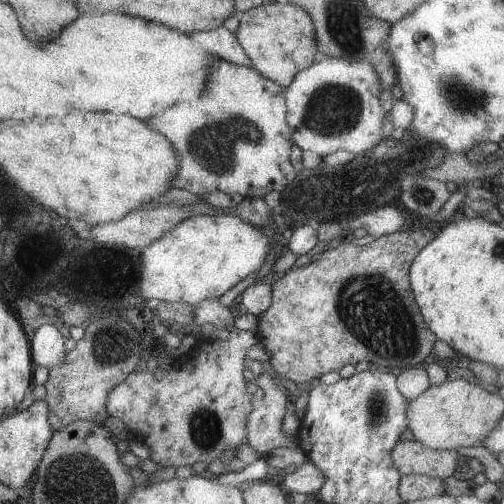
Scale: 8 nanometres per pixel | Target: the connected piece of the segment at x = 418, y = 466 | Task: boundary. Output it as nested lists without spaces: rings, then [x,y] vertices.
[[[397,441],[390,452],[393,466],[401,476],[406,474],[427,475],[438,479],[453,474],[457,462],[457,451],[433,450],[413,441]]]

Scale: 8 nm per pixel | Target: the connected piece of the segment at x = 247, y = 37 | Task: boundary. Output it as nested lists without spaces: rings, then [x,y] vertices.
[[[263,2],[259,6],[244,10],[237,15],[239,27],[234,34],[237,42],[242,46],[247,58],[251,61],[251,68],[262,74],[266,79],[272,80],[282,87],[286,87],[291,79],[301,69],[307,68],[313,62],[317,50],[316,34],[309,15],[298,6],[286,3]]]

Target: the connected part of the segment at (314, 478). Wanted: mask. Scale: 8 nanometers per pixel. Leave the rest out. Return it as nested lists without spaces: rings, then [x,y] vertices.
[[[309,461],[299,467],[289,468],[280,486],[285,494],[297,492],[305,496],[317,492],[323,479],[322,474]]]

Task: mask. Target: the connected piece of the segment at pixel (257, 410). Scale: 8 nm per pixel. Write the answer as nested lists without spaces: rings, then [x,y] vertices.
[[[265,367],[258,376],[258,386],[264,389],[264,395],[254,403],[253,410],[246,420],[247,444],[267,457],[273,448],[286,446],[299,449],[294,443],[297,436],[289,438],[281,432],[281,419],[285,414],[285,391],[276,385],[272,374]]]

